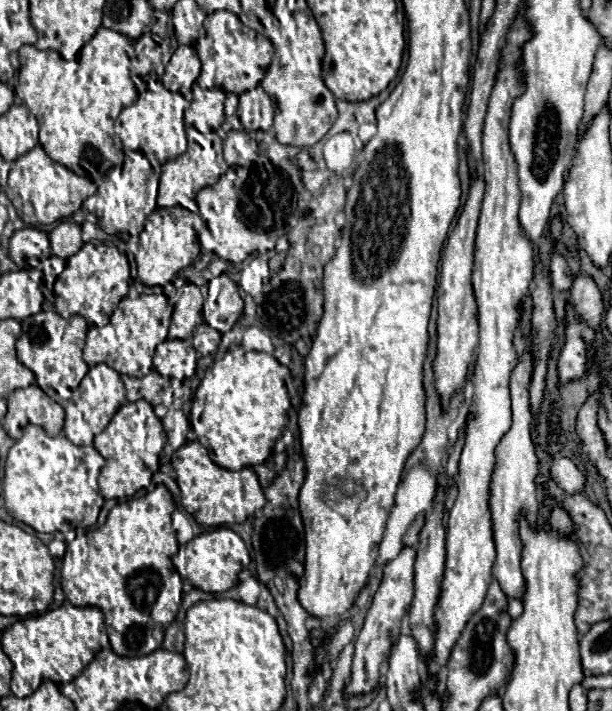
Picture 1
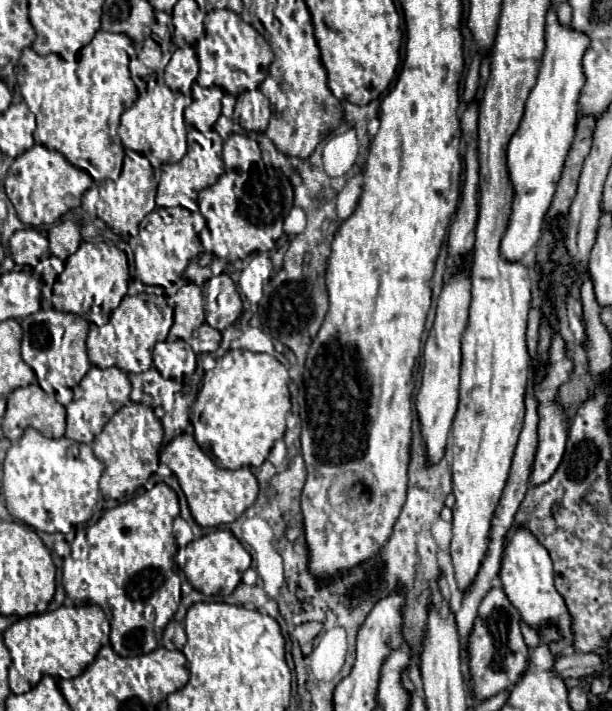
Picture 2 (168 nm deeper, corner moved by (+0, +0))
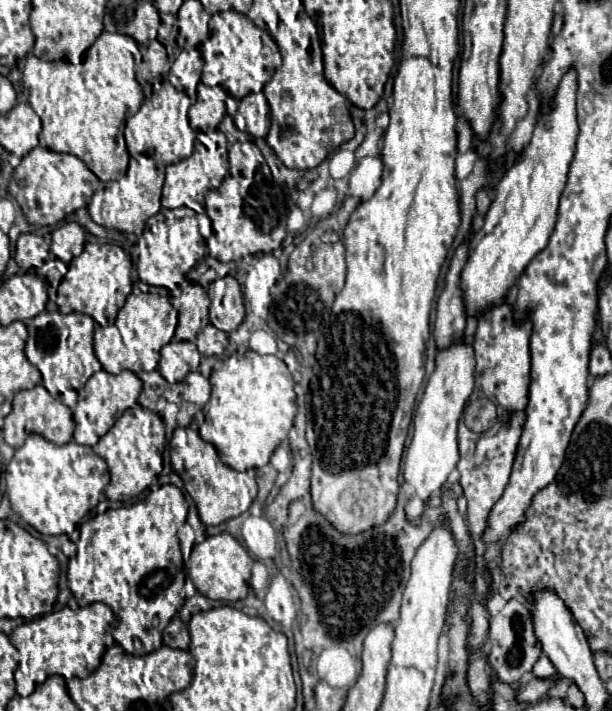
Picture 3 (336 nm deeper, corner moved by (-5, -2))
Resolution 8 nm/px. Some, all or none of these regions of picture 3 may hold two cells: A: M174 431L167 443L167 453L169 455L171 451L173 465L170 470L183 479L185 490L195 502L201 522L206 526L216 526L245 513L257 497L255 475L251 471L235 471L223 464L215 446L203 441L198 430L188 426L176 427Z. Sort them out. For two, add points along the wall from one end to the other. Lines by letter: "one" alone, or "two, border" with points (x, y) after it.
A: one

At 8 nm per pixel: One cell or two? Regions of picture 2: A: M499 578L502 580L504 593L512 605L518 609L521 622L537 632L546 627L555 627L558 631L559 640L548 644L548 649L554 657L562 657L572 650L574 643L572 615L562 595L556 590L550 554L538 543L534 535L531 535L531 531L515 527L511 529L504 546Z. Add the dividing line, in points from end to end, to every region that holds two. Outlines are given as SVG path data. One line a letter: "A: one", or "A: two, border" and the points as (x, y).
A: one

